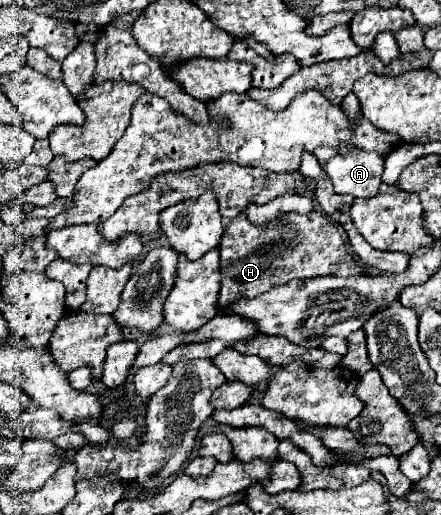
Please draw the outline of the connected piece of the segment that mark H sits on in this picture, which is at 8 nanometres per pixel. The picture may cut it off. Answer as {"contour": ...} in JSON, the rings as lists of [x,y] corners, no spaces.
{"contour":[[[310,211],[308,215],[288,215],[284,223],[278,225],[252,225],[240,213],[230,221],[226,233],[220,241],[220,295],[218,305],[224,307],[240,297],[254,299],[260,293],[276,285],[284,285],[290,279],[306,279],[318,275],[360,275],[358,259],[348,253],[344,239],[340,237],[334,223],[330,223],[324,213]]]}

